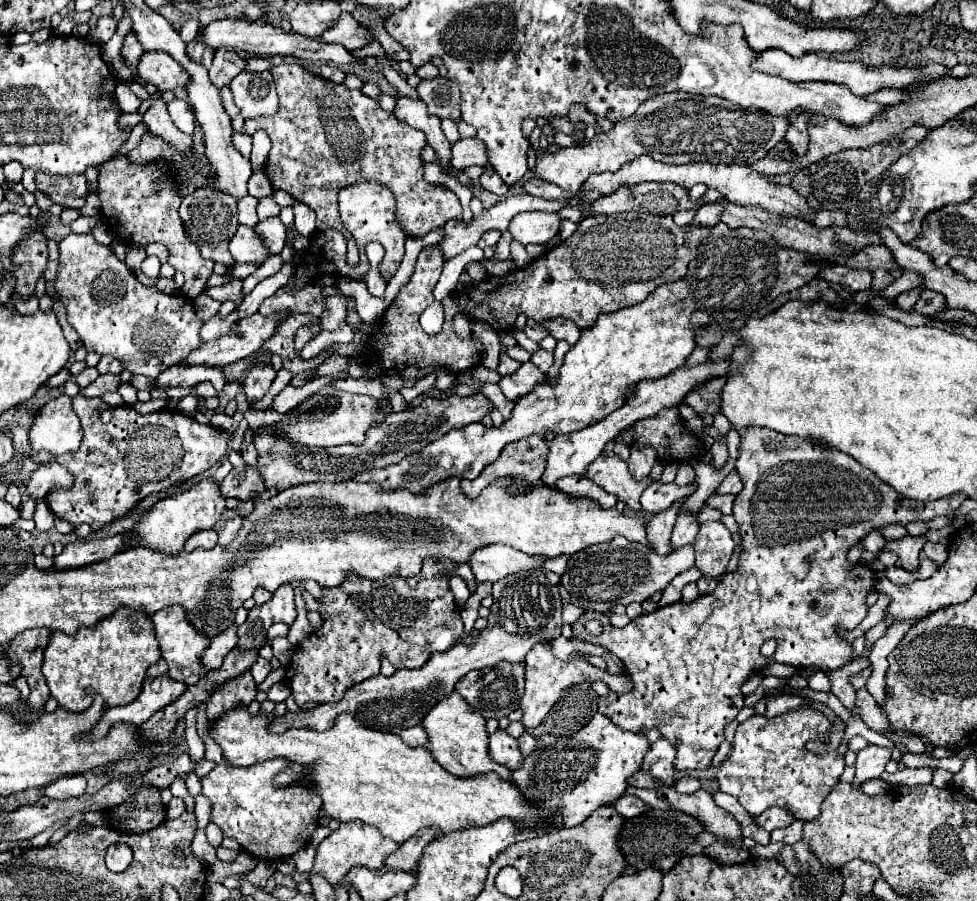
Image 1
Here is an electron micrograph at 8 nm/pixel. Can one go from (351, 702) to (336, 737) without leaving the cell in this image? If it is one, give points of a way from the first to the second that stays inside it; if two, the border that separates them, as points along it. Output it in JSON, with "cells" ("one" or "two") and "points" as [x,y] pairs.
{"cells":"two","points":[[298,728],[312,728],[317,730],[317,732],[324,732],[330,730],[335,725],[339,714],[349,713],[363,726],[382,732]]}

